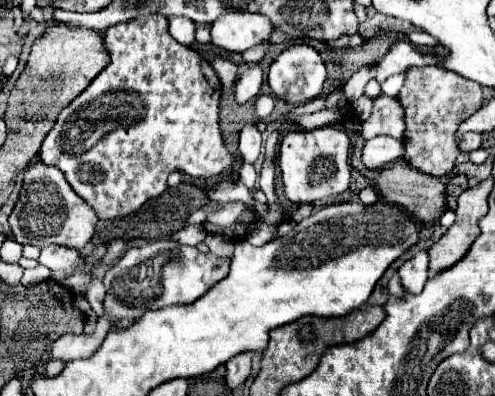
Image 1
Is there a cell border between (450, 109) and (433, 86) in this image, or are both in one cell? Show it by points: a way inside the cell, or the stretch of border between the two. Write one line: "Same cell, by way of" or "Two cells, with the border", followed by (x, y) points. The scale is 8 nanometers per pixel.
Same cell, by way of (443, 84)

